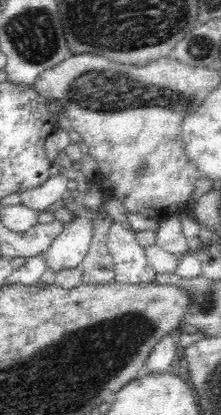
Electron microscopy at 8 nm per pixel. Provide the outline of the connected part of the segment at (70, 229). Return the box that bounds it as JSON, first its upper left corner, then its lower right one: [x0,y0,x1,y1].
[44,216,95,273]

